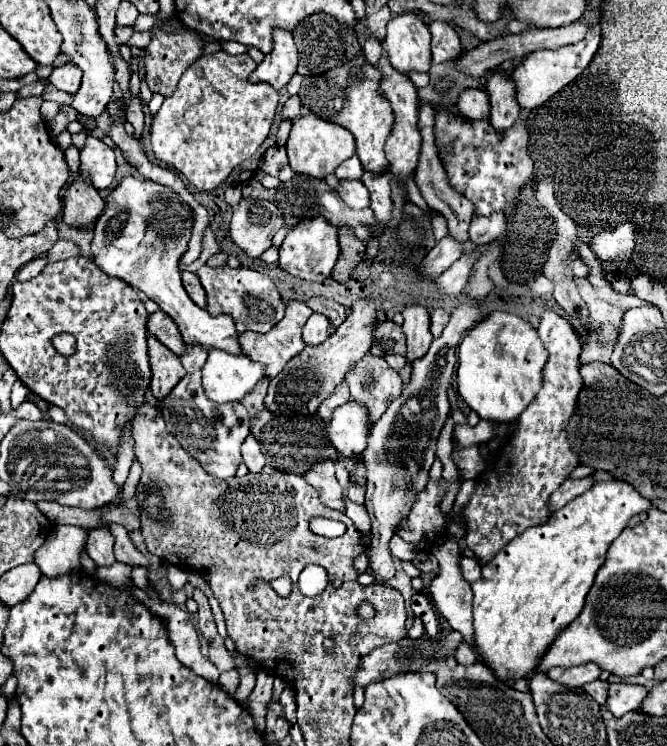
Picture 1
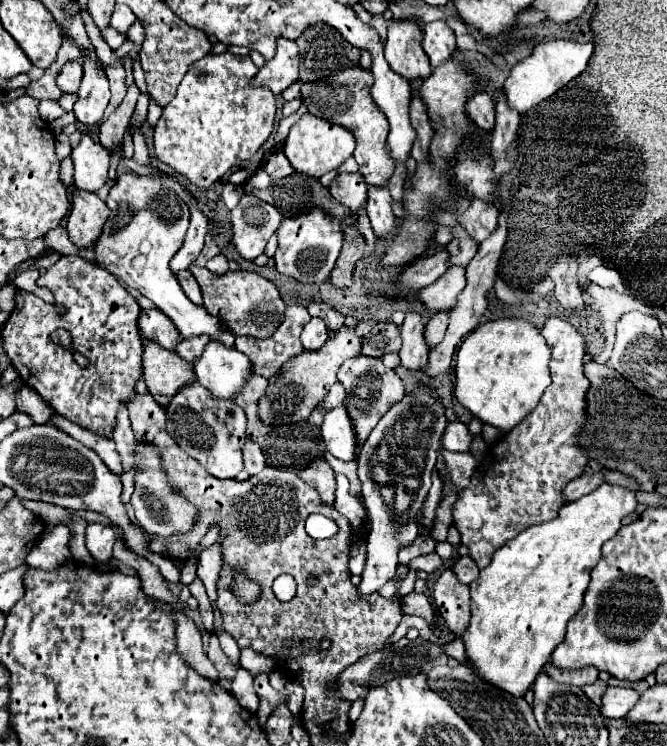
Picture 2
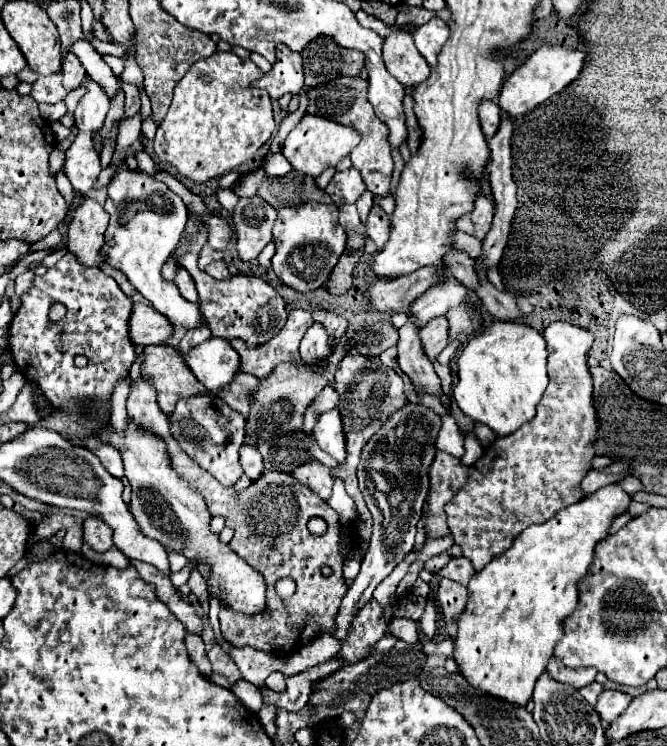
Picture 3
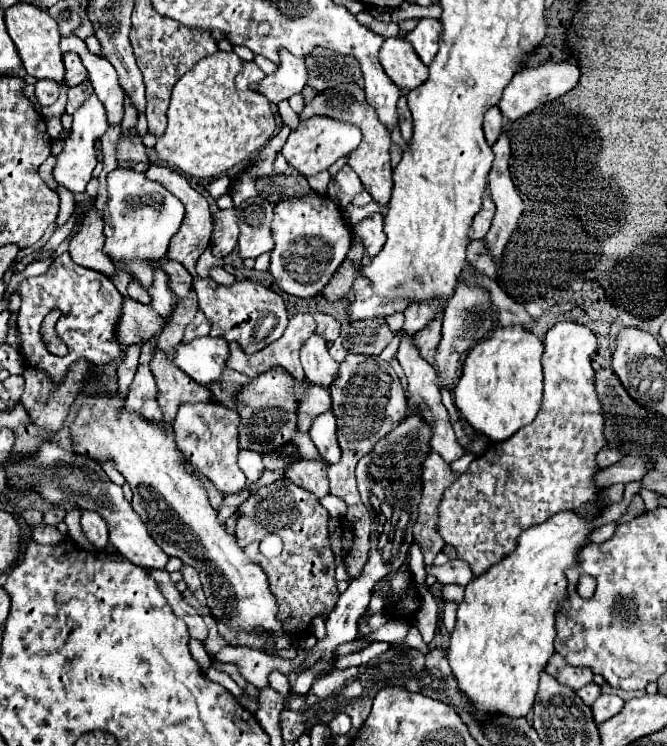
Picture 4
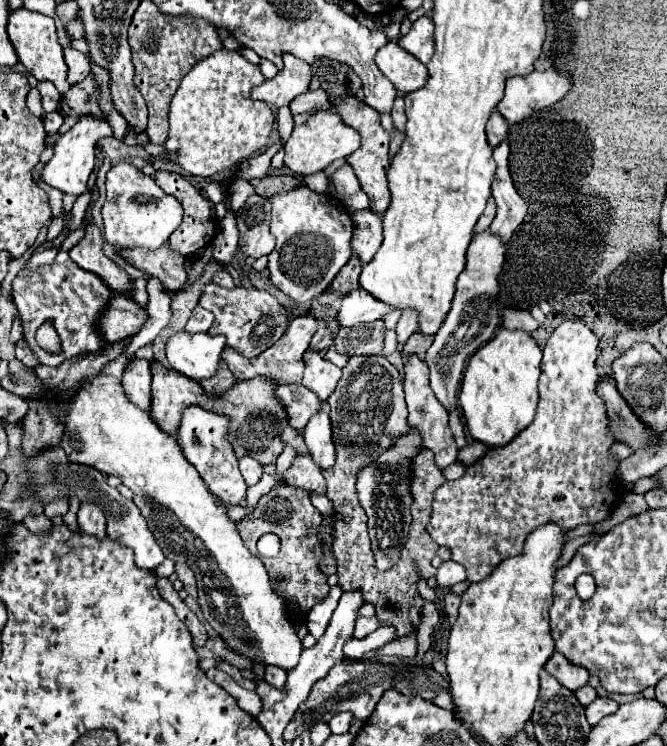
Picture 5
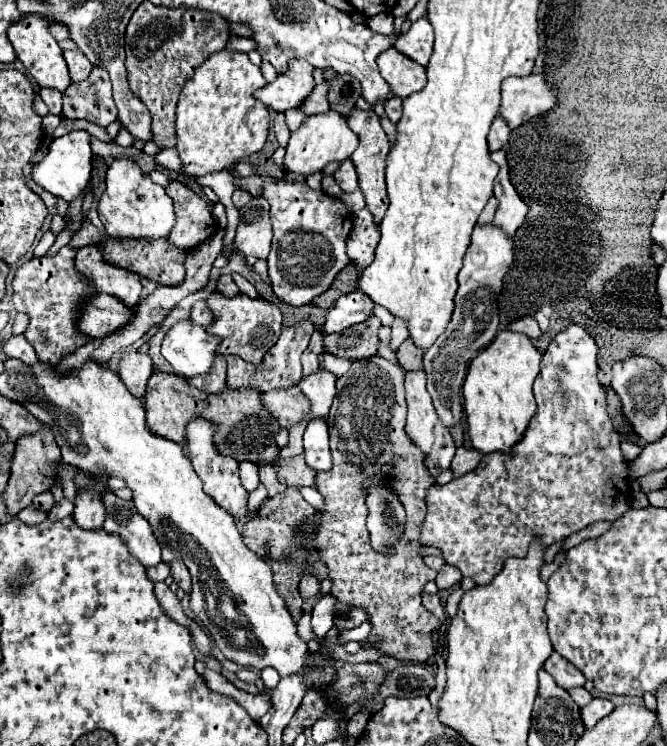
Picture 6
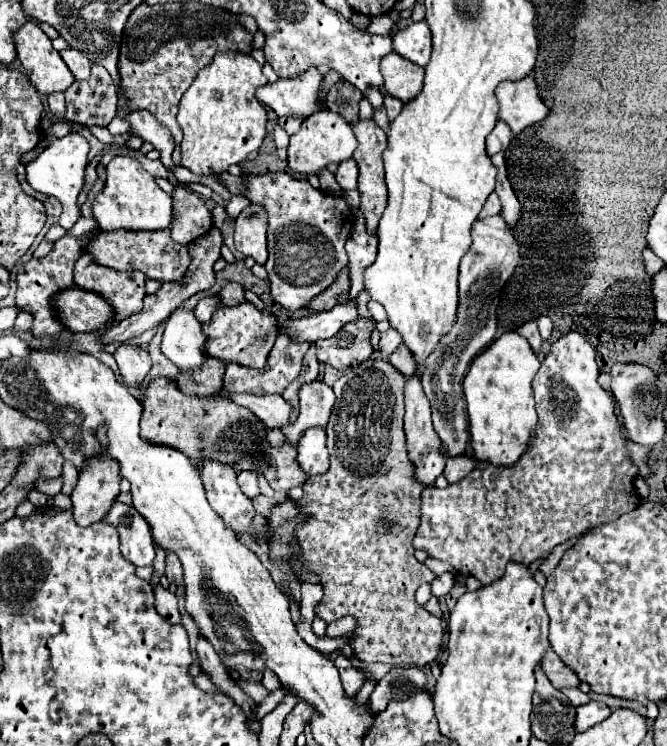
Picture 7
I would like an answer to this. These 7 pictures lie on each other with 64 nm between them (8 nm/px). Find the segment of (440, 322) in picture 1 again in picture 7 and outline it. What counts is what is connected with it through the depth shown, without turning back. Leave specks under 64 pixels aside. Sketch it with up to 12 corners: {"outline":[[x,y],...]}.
{"outline":[[404,344],[392,352],[388,362],[404,376],[414,374],[416,364]]}

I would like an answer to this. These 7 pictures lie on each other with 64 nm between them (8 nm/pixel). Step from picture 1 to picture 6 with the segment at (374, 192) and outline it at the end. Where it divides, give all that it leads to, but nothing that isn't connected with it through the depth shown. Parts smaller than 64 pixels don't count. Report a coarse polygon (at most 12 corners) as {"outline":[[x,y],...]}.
{"outline":[[366,208],[353,214],[346,252],[362,274],[380,232]]}

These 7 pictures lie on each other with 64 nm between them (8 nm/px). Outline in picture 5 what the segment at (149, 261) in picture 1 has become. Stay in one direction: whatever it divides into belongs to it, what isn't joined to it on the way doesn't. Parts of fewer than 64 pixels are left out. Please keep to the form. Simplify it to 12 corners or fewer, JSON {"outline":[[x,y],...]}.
{"outline":[[134,164],[106,174],[104,236],[160,248],[182,208]]}

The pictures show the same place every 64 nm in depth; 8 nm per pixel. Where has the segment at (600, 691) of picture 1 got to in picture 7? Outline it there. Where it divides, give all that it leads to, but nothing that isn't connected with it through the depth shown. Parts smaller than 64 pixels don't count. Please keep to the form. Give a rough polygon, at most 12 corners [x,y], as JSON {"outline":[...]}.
{"outline":[[564,688],[564,696],[572,706],[582,706],[590,700],[580,688]]}

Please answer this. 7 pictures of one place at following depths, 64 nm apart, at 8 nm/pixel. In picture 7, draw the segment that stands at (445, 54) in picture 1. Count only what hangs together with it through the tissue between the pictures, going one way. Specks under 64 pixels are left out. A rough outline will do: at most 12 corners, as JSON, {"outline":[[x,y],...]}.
{"outline":[[424,20],[394,34],[394,52],[428,64],[432,34]]}

